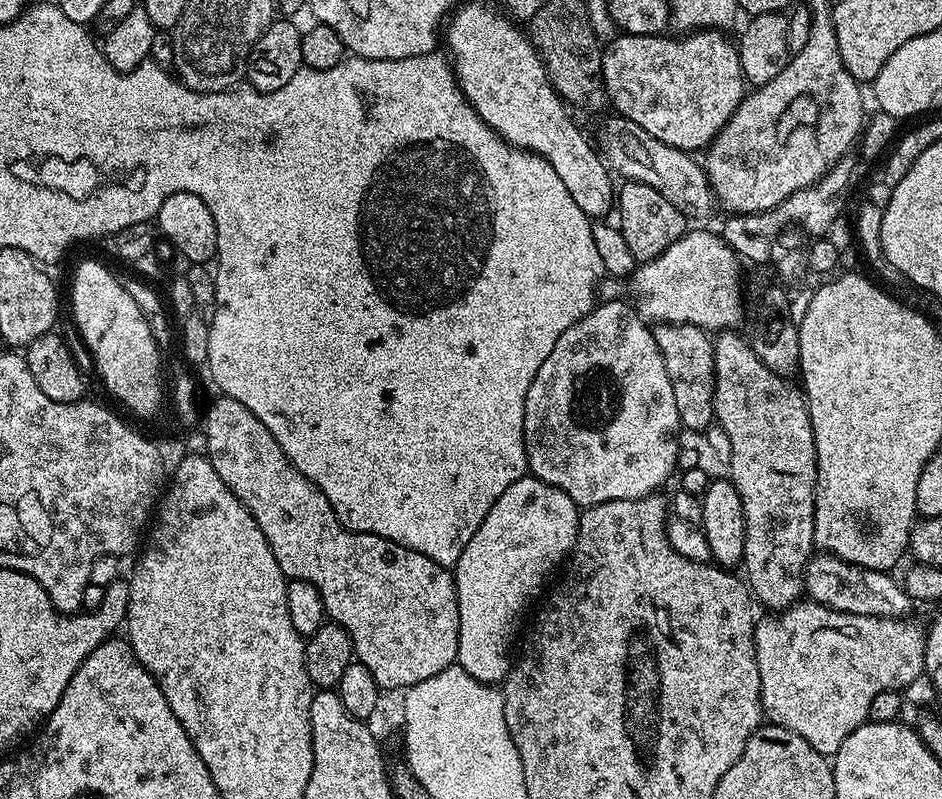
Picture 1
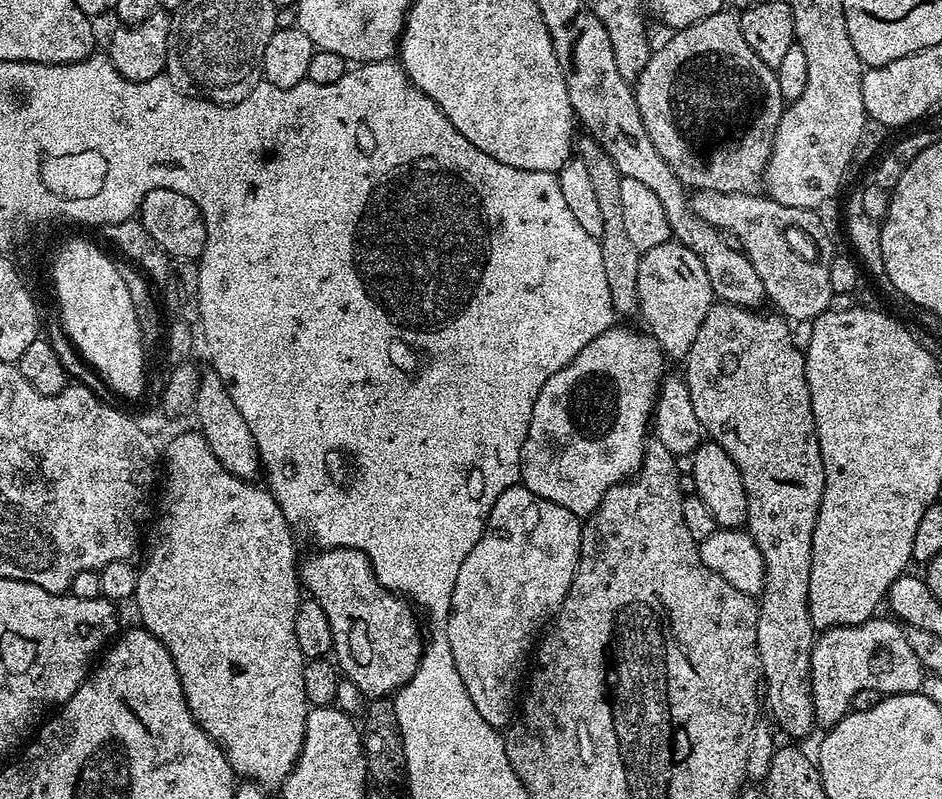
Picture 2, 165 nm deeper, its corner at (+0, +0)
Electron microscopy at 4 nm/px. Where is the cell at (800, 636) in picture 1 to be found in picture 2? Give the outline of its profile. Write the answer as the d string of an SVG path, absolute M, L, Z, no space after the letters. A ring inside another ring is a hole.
M873 618L845 628L830 628L821 631L815 637L810 658L810 678L817 725L831 726L839 722L843 716L847 716L858 690L873 689L883 694L921 691L926 673L914 650L910 650L910 642L904 640L905 629L895 619L880 619Z

